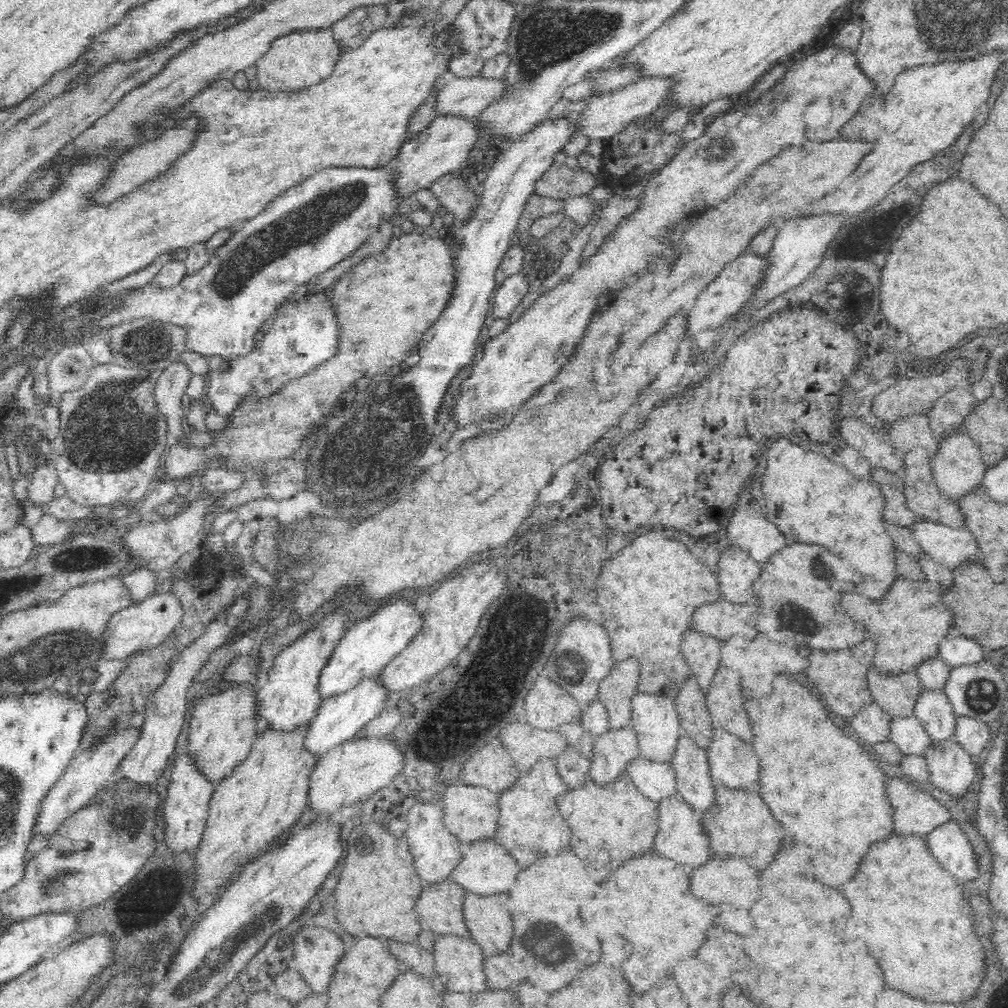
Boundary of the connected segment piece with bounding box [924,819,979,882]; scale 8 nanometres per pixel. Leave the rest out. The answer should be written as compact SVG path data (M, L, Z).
M955 820L935 826L925 834L924 839L938 864L959 881L972 880L979 875L972 845Z

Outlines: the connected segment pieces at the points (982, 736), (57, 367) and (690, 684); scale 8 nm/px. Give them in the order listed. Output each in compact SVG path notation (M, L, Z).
M955 715L952 738L960 743L971 756L979 755L990 738L987 721Z
M60 344L46 372L50 390L56 396L78 390L87 382L94 366L84 346Z
M688 674L686 678L690 680L682 680L682 686L673 700L679 714L680 734L706 748L714 726L705 703L705 693L693 676Z

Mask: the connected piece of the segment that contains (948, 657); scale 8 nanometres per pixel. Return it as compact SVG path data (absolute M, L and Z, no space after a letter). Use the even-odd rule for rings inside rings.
M944 636L938 644L939 657L949 667L961 667L962 664L972 664L980 660L978 644L970 638L960 636Z

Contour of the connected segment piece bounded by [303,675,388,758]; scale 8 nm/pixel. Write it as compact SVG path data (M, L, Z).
M377 675L366 678L354 688L336 696L322 699L314 716L306 724L303 749L319 758L338 745L342 745L353 736L362 734L364 728L384 711L388 692L377 682Z

